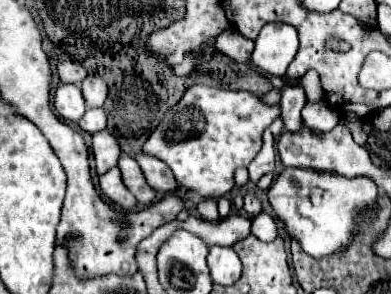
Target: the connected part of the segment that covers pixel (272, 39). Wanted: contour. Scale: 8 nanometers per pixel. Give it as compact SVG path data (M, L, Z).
M266 23L256 39L252 63L270 75L282 77L298 51L298 33L286 23Z

